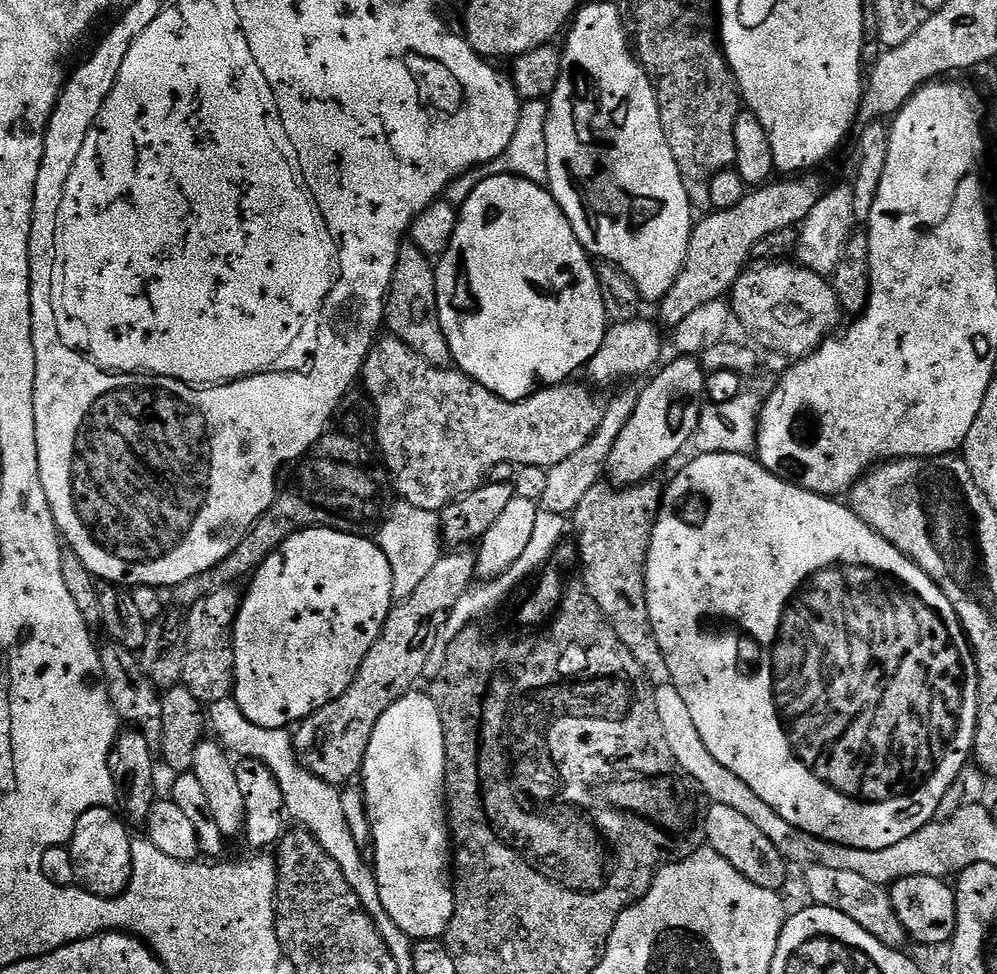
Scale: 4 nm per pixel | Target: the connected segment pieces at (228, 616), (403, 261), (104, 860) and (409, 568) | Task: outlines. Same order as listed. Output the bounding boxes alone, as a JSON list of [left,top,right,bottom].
[[182,586,242,706],[386,242,453,368],[70,807,133,900],[378,502,442,602]]

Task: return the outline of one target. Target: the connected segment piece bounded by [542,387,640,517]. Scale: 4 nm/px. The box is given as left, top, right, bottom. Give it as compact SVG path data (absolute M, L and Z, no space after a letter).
M634 387L618 393L612 401L607 401L602 422L590 438L590 442L586 442L586 446L582 446L582 450L570 454L570 458L565 458L553 468L547 469L549 477L546 492L542 499L544 510L567 517L575 512L578 502L582 502L582 498L586 498L586 493L589 490L594 490L594 486L601 483L608 466L610 450L614 450L614 442L618 442L618 434L622 434L626 422L630 422L630 414L634 414L634 406L638 406L639 397L640 393Z

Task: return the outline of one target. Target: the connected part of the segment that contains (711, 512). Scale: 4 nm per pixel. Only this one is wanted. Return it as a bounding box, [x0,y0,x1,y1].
[644,454,980,850]

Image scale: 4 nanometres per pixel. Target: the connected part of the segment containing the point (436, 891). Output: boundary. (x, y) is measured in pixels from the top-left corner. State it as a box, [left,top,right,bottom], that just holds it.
[362,690,456,941]

